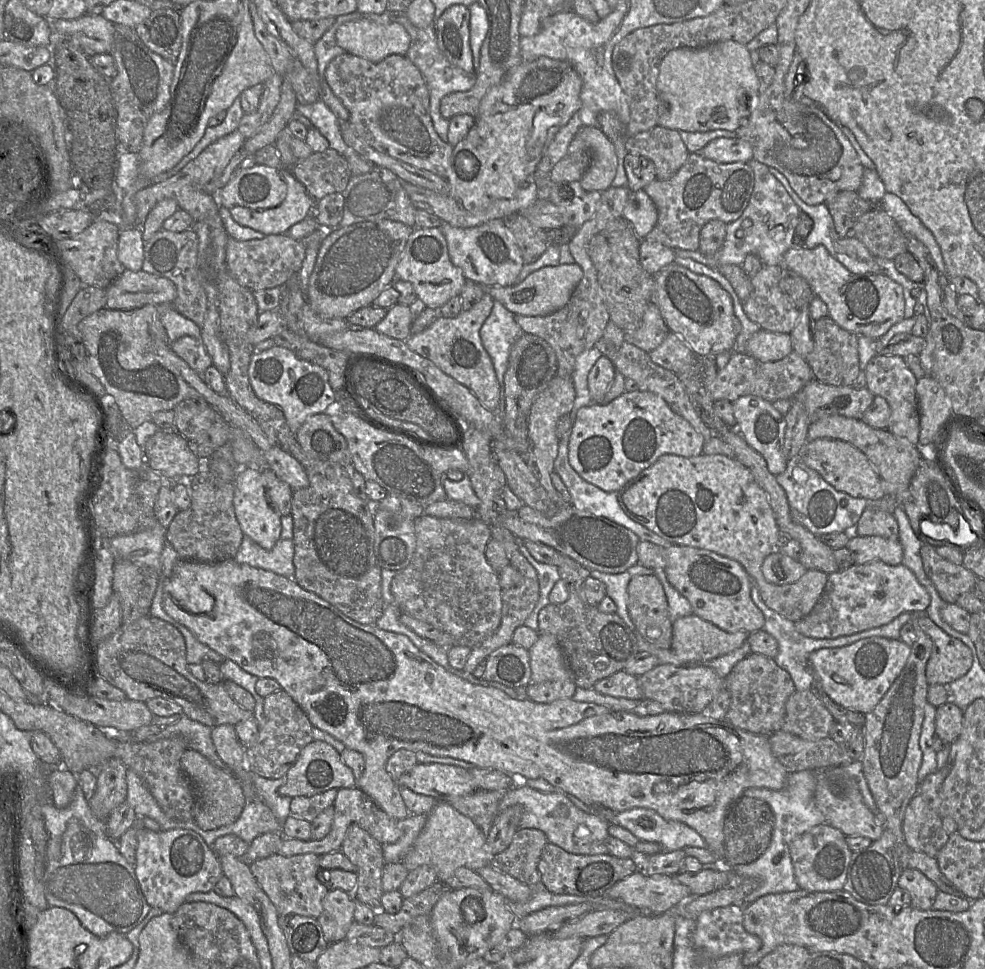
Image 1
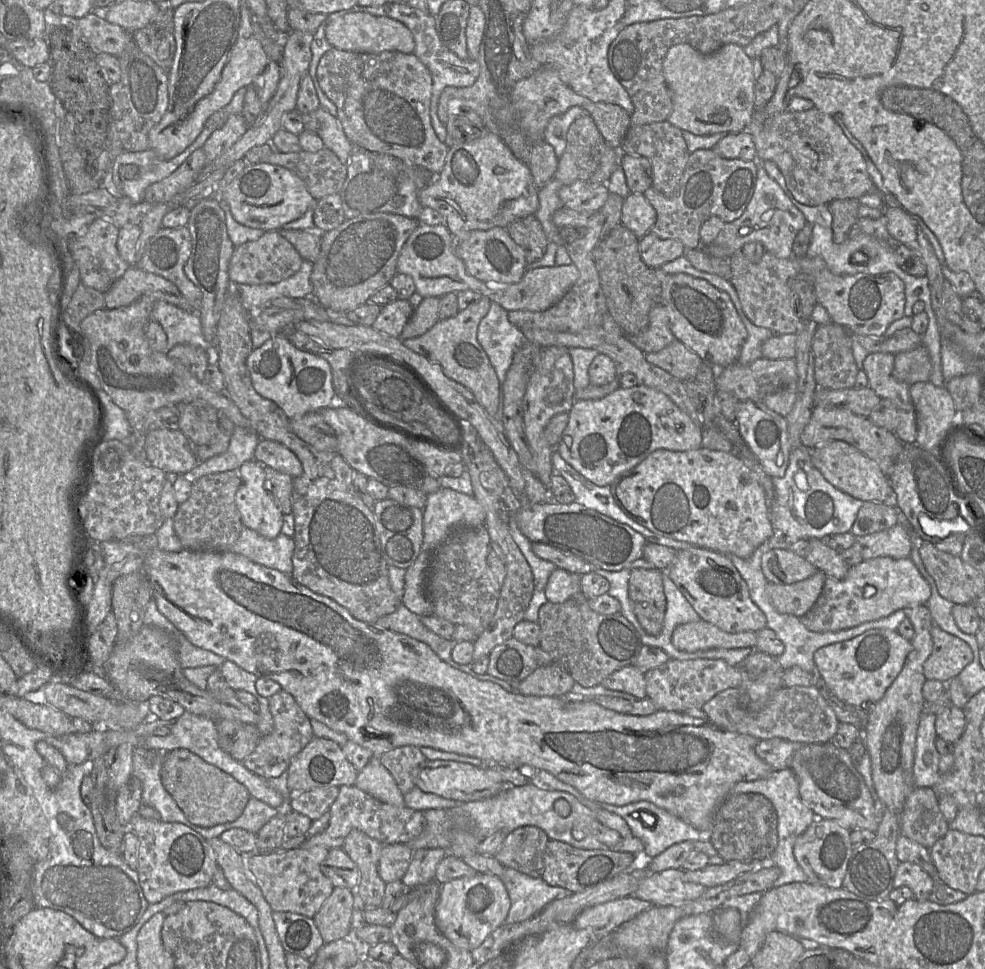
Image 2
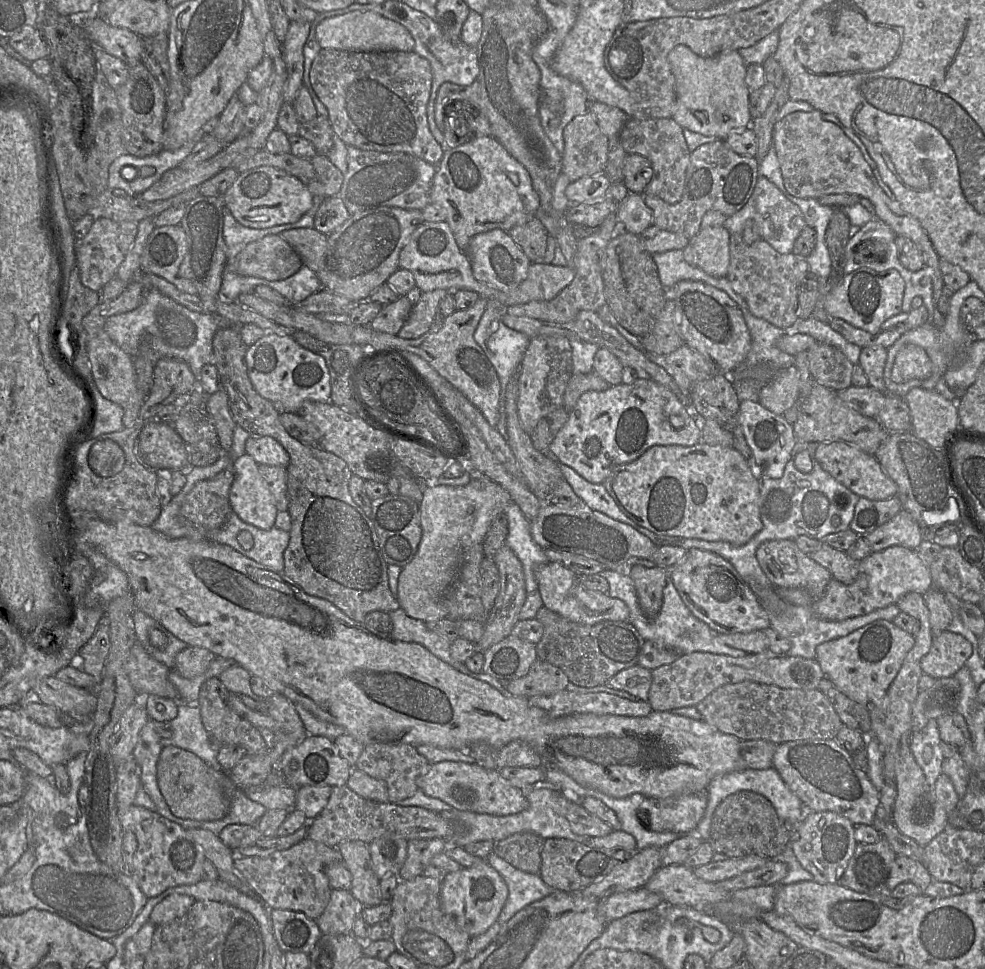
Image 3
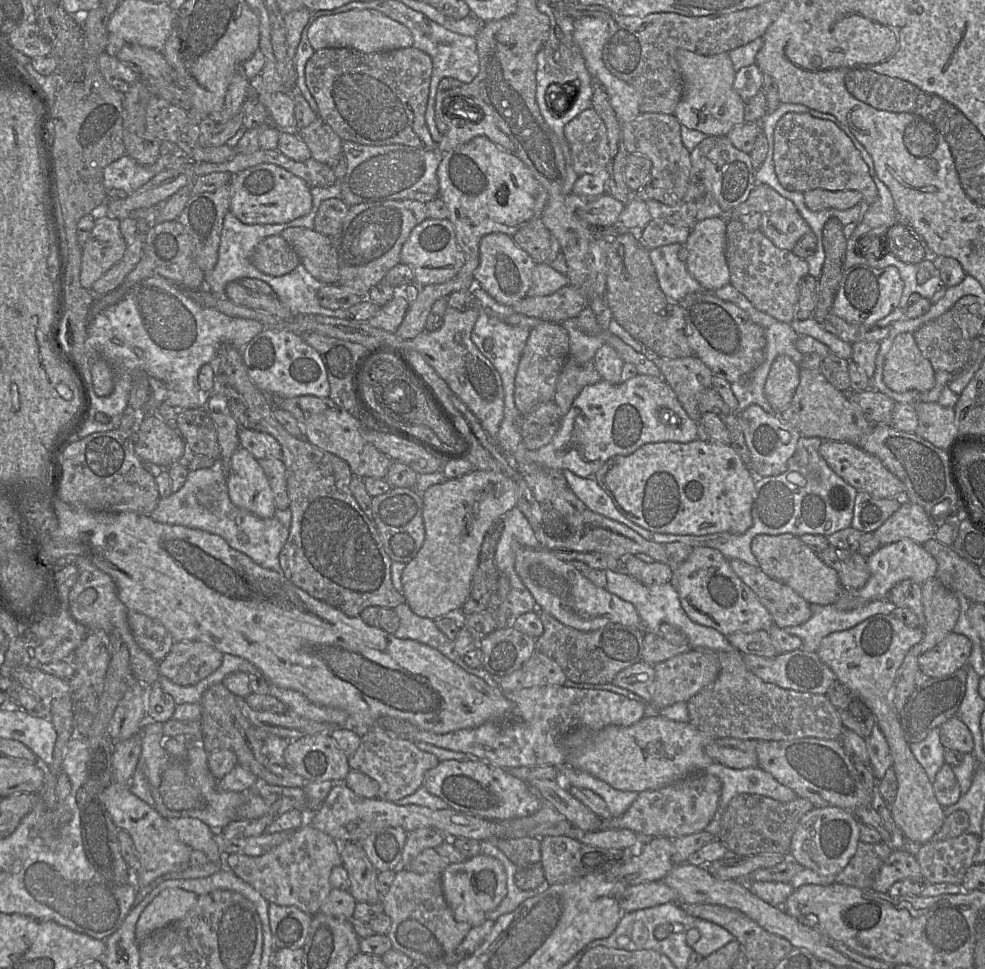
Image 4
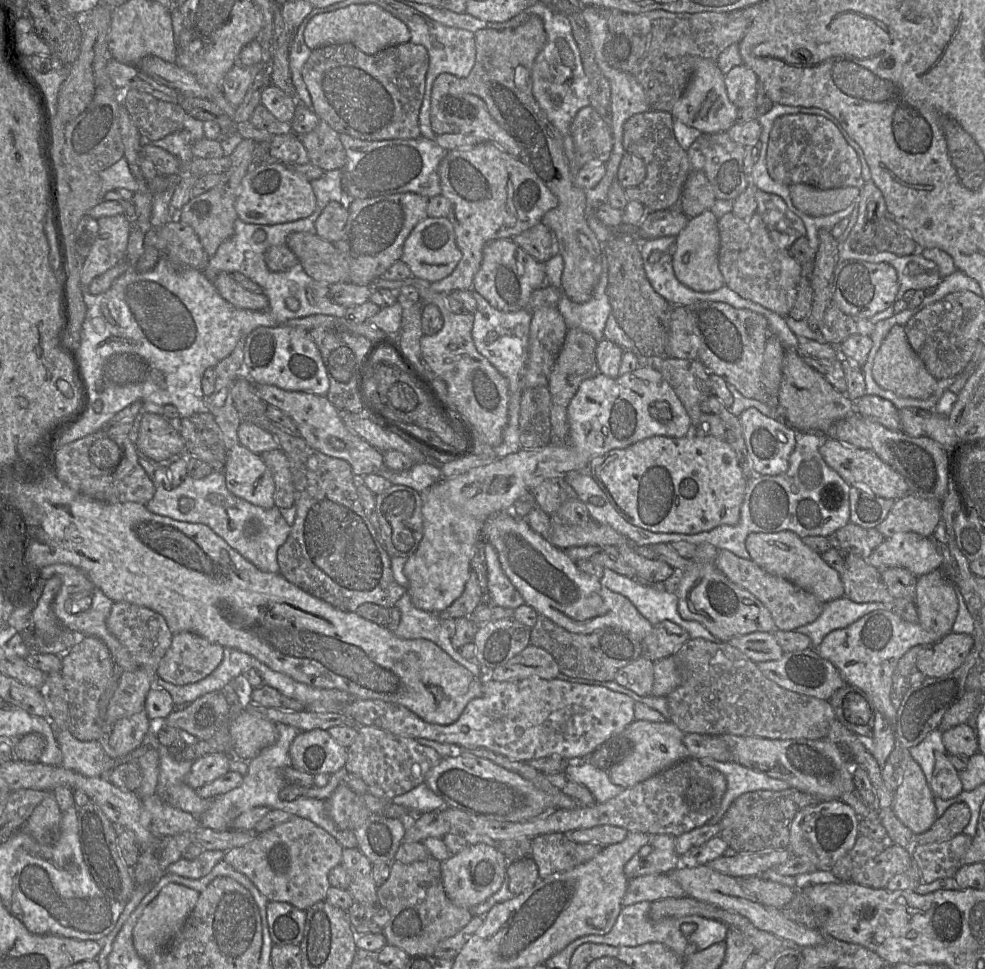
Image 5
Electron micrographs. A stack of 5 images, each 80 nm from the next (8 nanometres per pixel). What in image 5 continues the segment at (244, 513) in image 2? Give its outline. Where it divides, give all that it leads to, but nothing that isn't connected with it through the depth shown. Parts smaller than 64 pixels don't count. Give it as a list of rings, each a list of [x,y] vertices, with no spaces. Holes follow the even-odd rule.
[[[237,444],[227,451],[223,473],[233,495],[264,509],[275,506],[273,476],[261,455]]]

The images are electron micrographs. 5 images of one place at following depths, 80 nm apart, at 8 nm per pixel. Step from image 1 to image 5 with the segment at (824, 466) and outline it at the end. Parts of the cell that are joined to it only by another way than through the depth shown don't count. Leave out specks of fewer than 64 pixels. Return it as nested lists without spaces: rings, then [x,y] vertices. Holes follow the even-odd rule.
[[[824,438],[819,446],[819,453],[826,464],[849,485],[862,486],[884,499],[897,500],[909,493],[904,477],[871,450],[852,447],[832,438]]]

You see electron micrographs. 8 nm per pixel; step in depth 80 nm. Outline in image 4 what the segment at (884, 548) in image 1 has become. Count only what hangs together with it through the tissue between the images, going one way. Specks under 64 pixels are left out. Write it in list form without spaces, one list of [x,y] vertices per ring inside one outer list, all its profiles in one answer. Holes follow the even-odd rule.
[[[904,501],[876,531],[874,536],[881,546],[910,539],[923,545],[934,538],[935,524],[929,514],[918,504]]]

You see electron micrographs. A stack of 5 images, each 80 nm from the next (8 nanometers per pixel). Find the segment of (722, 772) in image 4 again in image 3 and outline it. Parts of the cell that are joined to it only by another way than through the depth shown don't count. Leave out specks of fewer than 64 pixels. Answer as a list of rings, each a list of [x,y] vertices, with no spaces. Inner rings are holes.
[[[774,768],[733,771],[714,777],[706,788],[708,794],[707,806],[695,830],[696,835],[703,841],[709,841],[712,818],[716,808],[725,798],[739,791],[752,791],[766,797],[772,803],[777,815],[786,822],[787,825],[794,825],[795,830],[804,817],[803,803],[798,796],[788,788]]]

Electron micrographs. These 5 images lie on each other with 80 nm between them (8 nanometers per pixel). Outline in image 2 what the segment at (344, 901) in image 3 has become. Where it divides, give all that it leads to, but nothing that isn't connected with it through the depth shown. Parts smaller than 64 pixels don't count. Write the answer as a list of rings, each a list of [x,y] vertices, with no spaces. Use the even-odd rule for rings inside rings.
[[[335,887],[313,917],[324,943],[352,936],[352,914],[358,905],[355,891]]]

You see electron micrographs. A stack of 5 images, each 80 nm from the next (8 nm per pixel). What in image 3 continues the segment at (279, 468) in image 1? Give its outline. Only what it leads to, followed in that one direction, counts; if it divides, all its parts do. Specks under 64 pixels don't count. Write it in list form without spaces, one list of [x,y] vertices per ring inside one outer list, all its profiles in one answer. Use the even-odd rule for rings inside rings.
[[[250,435],[246,441],[246,453],[259,465],[279,466],[286,469],[290,461],[284,447],[269,436]]]

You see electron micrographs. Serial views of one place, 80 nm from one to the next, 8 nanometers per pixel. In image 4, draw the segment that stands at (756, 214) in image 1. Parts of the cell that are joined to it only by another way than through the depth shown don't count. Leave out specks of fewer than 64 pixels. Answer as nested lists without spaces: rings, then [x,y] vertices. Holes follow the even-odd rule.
[[[757,183],[748,199],[740,204],[732,213],[732,217],[757,212],[761,215],[762,233],[778,248],[792,251],[797,241],[811,231],[807,222],[800,215],[793,202],[781,196],[777,191],[766,184]]]

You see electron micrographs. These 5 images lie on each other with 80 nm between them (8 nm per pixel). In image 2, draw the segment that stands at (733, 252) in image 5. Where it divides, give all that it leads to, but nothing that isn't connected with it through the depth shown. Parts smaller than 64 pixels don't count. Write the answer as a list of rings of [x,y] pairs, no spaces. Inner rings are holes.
[[[742,251],[730,258],[731,284],[735,288],[746,316],[757,326],[768,328],[777,335],[797,334],[802,321],[794,309],[789,280],[801,270],[795,258],[777,258],[766,252],[757,263],[749,261]]]

